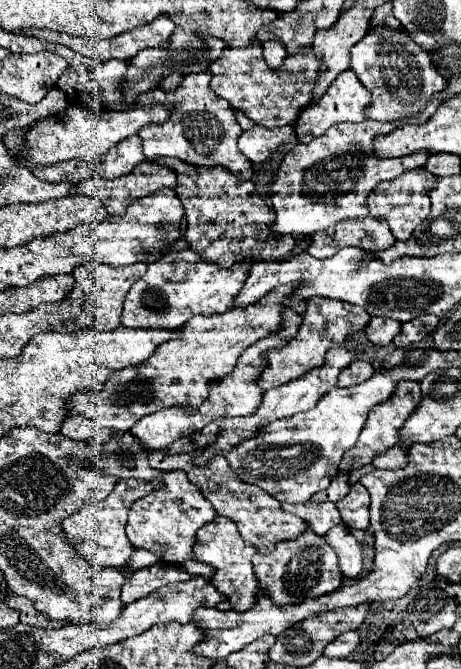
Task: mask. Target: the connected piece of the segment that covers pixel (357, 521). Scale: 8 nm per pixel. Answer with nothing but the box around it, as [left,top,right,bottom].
[336,482,370,530]

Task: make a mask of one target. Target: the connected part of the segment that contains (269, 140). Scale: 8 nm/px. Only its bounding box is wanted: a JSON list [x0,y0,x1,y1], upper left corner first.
[238,124,296,162]

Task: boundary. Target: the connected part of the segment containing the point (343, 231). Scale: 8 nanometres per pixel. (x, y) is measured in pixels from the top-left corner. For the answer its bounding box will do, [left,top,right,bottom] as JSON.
[308,216,396,258]

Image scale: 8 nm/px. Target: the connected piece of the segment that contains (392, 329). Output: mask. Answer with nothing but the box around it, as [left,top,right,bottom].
[366,316,400,346]

